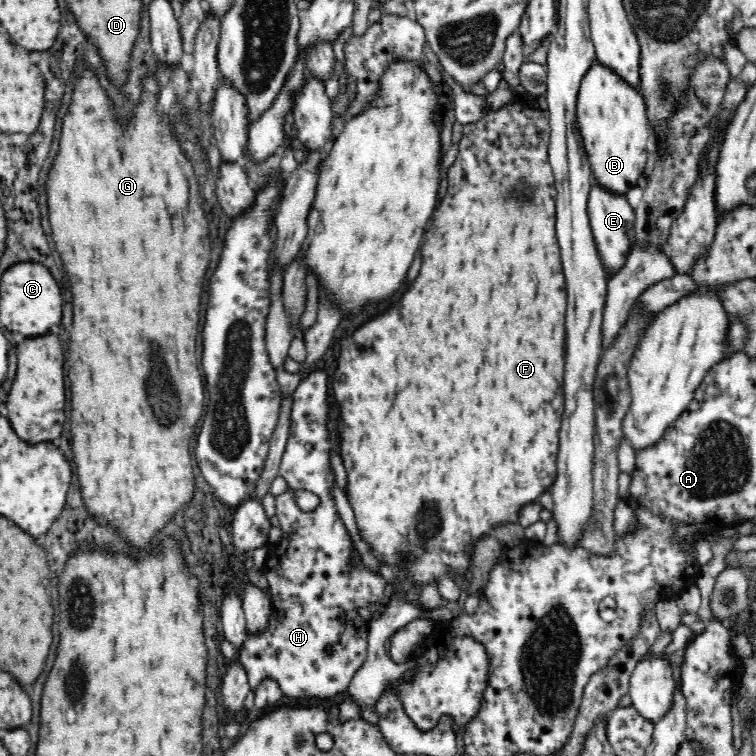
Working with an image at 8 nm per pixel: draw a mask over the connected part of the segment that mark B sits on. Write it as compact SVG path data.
M596 60L578 88L576 117L593 180L614 194L626 194L641 186L656 143L640 91Z

